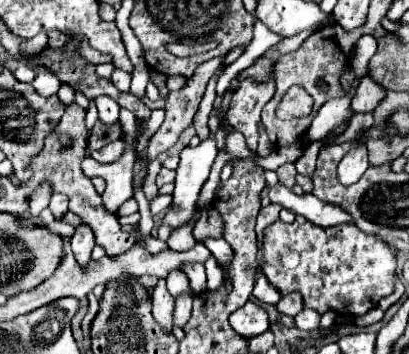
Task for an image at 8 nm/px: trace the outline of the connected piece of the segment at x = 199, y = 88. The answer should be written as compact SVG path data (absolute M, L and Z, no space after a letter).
M216 57L212 61L198 65L194 75L188 79L188 83L182 89L172 91L166 97L166 107L164 107L166 119L164 119L162 127L154 133L154 137L150 139L150 145L148 145L150 161L156 159L162 151L170 149L176 143L176 139L180 137L180 133L192 123L192 119L198 111L198 105L202 101L202 95L206 91L206 83L216 73L220 63L222 63L222 57Z

